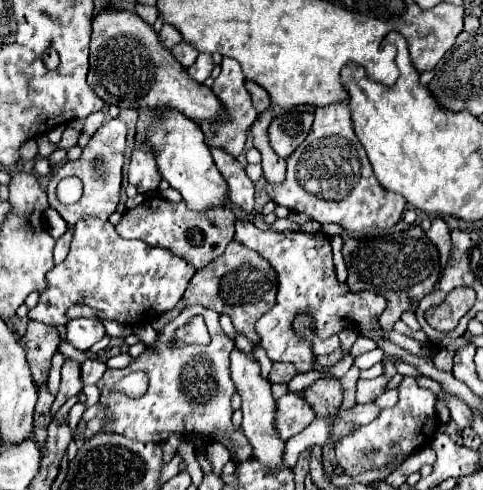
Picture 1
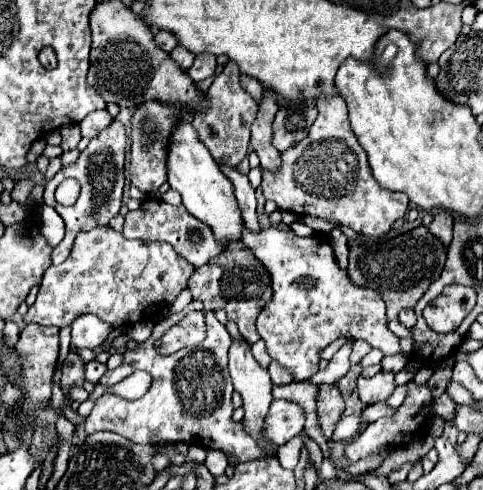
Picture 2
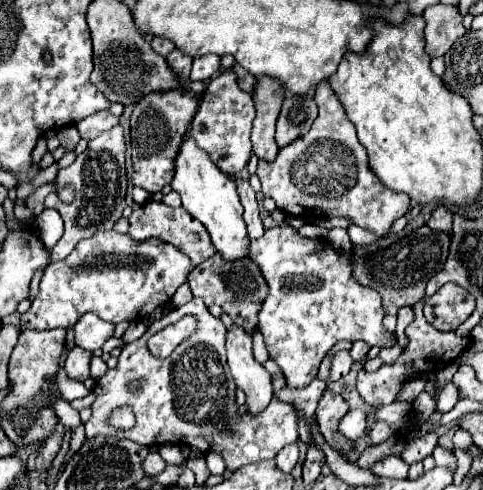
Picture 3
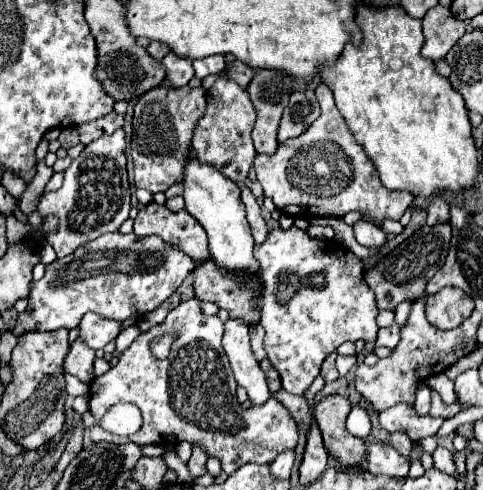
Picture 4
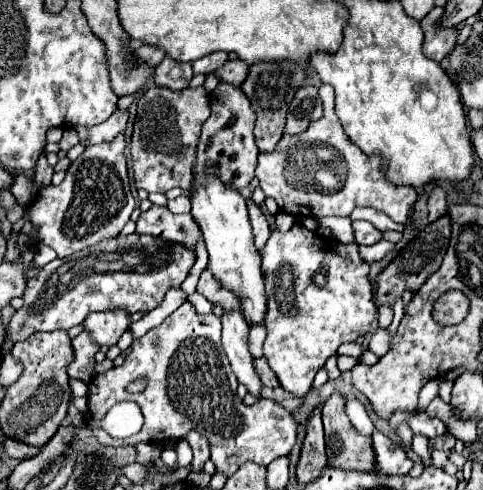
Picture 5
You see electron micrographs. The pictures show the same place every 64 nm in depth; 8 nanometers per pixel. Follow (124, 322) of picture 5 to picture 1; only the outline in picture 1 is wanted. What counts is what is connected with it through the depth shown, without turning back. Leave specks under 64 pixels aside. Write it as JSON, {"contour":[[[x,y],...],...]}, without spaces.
{"contour":[[[76,318],[66,324],[66,338],[78,350],[88,350],[104,338],[104,326],[98,318]]]}

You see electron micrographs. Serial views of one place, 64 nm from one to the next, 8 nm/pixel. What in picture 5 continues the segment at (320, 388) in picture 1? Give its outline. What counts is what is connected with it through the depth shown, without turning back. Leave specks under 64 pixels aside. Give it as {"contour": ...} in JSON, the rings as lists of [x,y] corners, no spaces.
{"contour":[[[334,392],[322,404],[322,424],[326,434],[328,466],[342,468],[342,470],[376,472],[372,438],[356,434],[356,430],[350,426],[344,408],[346,408],[346,400],[338,392]]]}

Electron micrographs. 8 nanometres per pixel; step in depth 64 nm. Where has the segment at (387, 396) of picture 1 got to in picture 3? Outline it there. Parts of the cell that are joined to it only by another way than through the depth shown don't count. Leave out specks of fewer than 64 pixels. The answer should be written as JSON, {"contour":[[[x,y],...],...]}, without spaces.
{"contour":[[[416,378],[408,380],[403,385],[403,389],[400,391],[396,398],[396,402],[412,402],[422,391],[425,389],[425,379]]]}

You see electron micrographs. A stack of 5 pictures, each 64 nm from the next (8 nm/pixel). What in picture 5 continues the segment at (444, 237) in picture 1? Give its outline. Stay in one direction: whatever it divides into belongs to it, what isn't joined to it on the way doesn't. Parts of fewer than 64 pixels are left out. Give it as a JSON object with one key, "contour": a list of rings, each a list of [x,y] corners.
{"contour":[[[438,186],[430,188],[430,198],[428,198],[428,220],[434,222],[438,220],[440,216],[446,216],[448,214],[448,202],[446,202],[446,192]]]}

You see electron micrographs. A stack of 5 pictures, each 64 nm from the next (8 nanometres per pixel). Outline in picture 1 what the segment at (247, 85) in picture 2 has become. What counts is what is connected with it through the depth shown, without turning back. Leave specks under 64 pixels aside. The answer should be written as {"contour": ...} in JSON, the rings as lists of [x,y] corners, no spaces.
{"contour":[[[246,82],[246,90],[250,92],[250,96],[252,96],[252,102],[254,102],[254,108],[258,110],[258,114],[260,112],[264,112],[264,108],[270,108],[270,96],[268,96],[268,92],[264,90],[264,88],[260,88],[256,82]]]}

